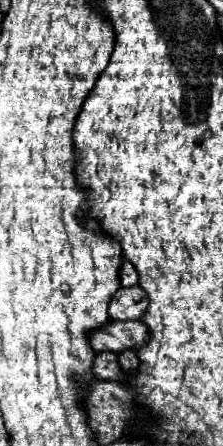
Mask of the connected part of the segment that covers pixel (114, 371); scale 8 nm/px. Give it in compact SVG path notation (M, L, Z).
M98 352L92 364L92 374L100 380L124 380L124 372L120 370L114 352Z

